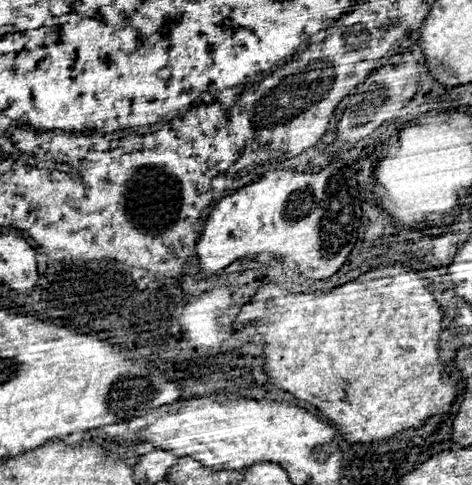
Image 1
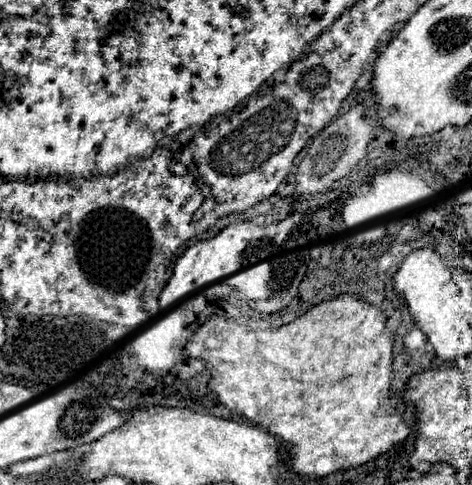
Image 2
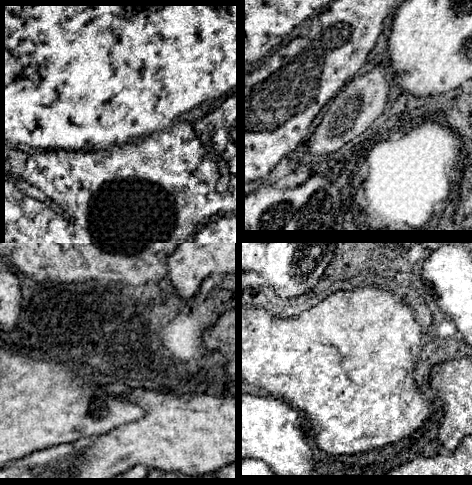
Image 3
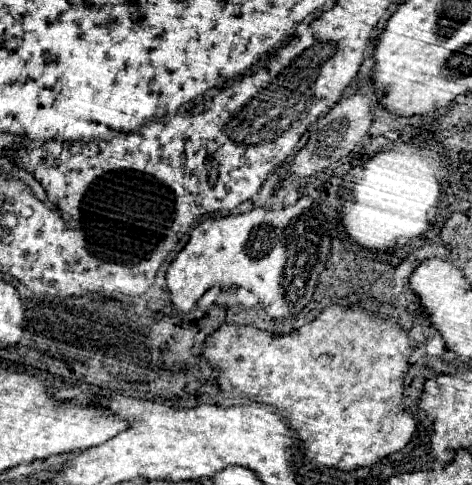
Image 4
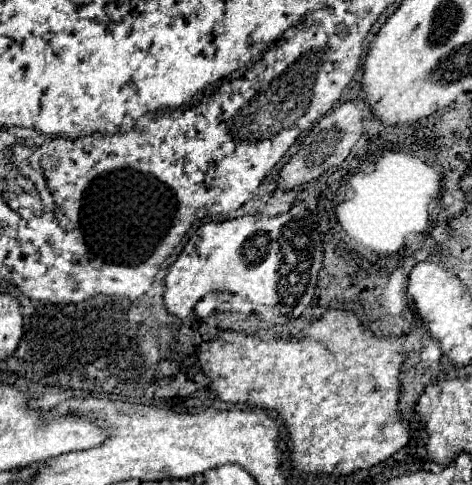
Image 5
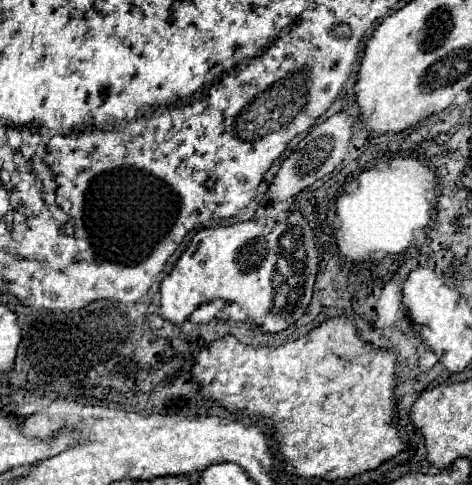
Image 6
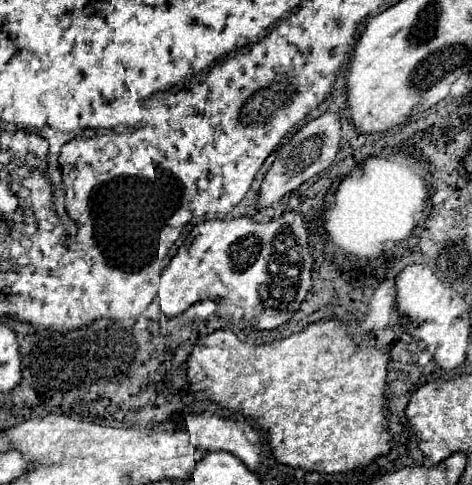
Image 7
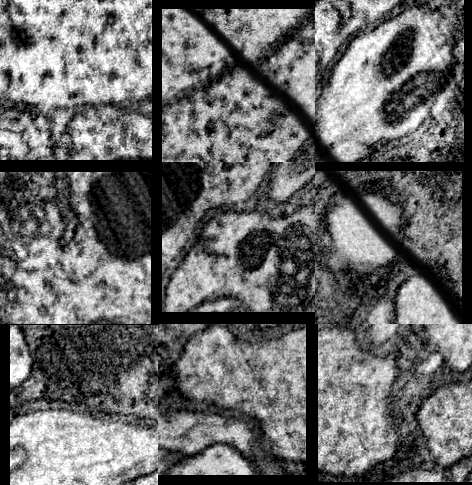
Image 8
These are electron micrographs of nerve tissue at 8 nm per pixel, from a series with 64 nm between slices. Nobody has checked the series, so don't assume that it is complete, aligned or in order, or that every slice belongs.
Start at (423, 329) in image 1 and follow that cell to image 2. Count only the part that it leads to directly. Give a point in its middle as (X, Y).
(323, 383)

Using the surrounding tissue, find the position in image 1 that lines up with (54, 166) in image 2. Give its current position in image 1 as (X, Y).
(91, 118)

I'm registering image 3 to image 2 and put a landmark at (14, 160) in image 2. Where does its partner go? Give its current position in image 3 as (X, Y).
(35, 136)

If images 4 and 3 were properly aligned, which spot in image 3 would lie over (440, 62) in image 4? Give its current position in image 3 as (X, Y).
(448, 49)

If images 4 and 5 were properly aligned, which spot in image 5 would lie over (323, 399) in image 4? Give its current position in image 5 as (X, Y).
(323, 399)

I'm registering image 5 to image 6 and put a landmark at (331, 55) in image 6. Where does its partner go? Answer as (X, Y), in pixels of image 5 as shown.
(331, 55)

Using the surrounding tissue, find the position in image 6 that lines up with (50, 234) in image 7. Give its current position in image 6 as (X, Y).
(48, 224)

